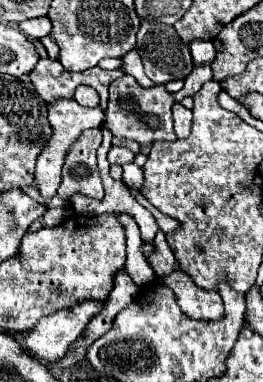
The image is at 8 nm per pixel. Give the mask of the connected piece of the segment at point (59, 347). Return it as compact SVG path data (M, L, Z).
M108 298L86 300L72 308L44 316L28 334L24 348L48 362L54 362L56 358L64 356L68 346L84 332L90 318L94 318L106 306L106 302Z

